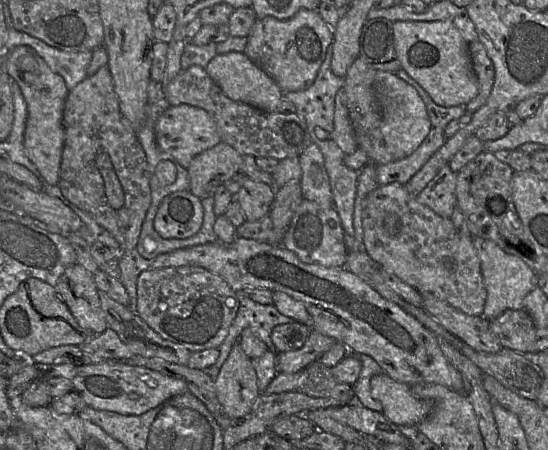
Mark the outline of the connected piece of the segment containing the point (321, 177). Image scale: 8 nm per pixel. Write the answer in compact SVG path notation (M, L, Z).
M311 143L299 156L302 169L300 186L303 199L316 202L323 208L333 206L333 195L324 157L319 147Z

